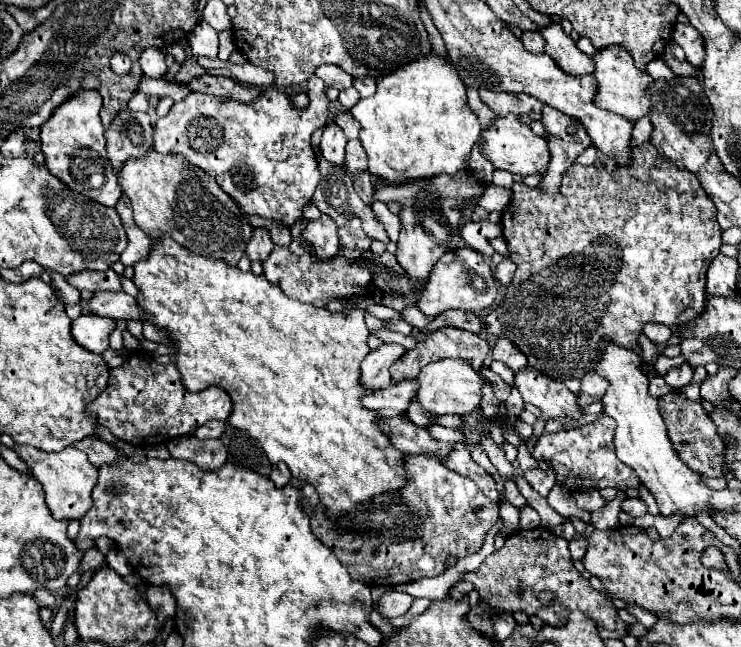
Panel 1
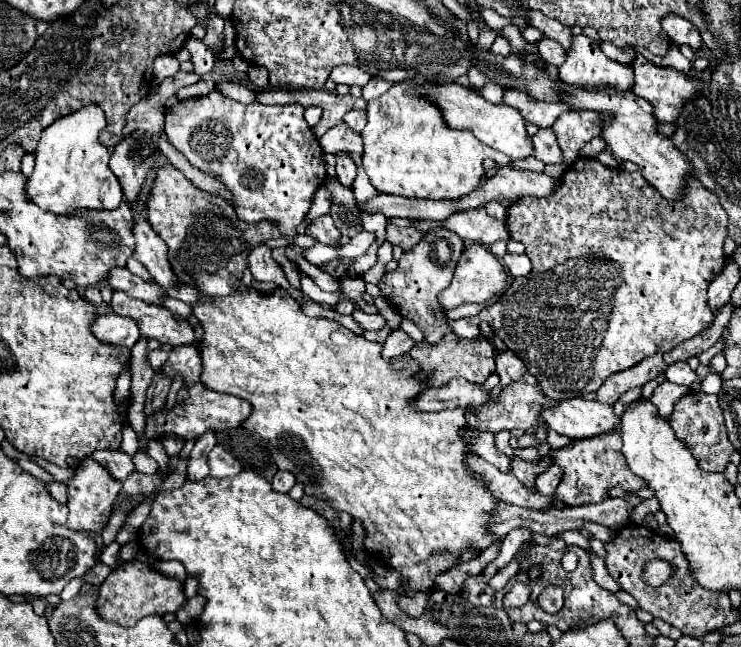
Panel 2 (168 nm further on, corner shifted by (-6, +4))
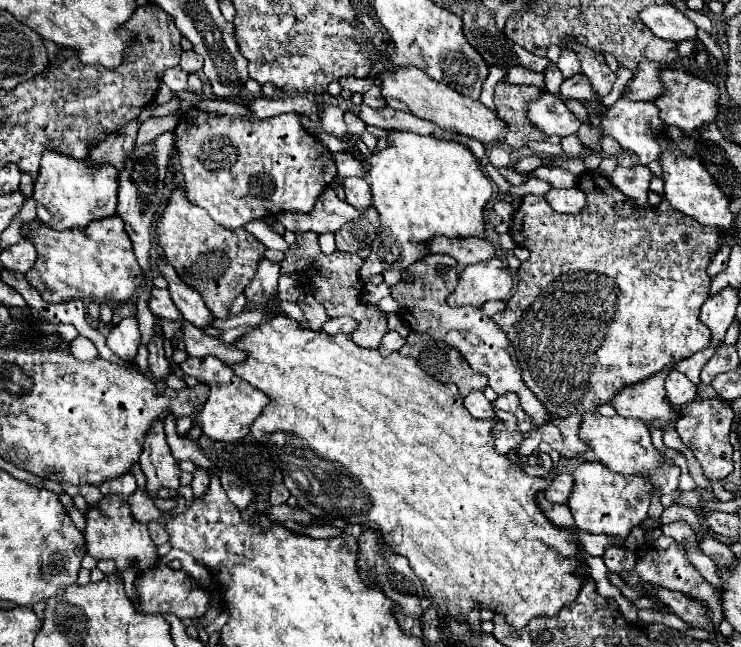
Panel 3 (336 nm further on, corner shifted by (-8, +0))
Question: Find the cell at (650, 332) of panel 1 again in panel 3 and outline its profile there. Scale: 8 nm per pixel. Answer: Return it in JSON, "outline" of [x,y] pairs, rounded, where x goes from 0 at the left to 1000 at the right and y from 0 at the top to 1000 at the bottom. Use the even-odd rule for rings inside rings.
{"outline":[[[895,569],[884,581],[876,581],[873,587],[843,597],[838,606],[833,606],[825,615],[825,628],[838,643],[860,646],[860,649],[868,649],[870,655],[881,655],[887,662],[900,658],[903,652],[908,652],[914,646],[897,618],[895,590],[903,575],[906,575],[906,569]]]}

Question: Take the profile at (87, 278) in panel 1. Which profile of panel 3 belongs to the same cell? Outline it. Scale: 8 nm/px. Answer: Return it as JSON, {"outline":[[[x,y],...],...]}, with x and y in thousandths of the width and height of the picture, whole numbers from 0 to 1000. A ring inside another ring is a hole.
{"outline":[[[204,445],[204,457],[198,464],[201,470],[201,479],[209,485],[209,488],[220,488],[220,491],[233,491],[233,495],[244,495],[244,482],[236,476],[231,457],[228,457],[228,448],[223,445]]]}

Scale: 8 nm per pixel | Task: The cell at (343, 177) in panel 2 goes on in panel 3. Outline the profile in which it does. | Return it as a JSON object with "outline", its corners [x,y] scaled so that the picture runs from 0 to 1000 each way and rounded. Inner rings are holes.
{"outline":[[[466,275],[463,278],[463,294],[466,294],[466,306],[471,315],[476,315],[479,321],[490,325],[495,318],[501,318],[501,291],[493,278],[487,275]]]}

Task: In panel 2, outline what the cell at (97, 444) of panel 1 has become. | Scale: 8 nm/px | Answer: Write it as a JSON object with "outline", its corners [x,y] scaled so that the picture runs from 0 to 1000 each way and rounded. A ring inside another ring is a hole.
{"outline":[[[131,696],[131,699],[123,702],[123,708],[126,708],[134,720],[139,720],[139,723],[142,723],[155,742],[161,742],[161,745],[166,745],[169,736],[174,736],[177,730],[182,730],[179,711],[177,711],[171,702],[166,702],[163,696],[155,696],[155,699]]]}

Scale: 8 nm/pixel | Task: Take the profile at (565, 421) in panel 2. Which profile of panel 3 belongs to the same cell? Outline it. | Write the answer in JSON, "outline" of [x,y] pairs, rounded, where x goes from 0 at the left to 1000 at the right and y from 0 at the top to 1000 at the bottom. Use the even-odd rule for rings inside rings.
{"outline":[[[789,637],[781,658],[781,680],[787,680],[787,686],[792,686],[792,692],[819,723],[830,730],[841,730],[841,733],[865,730],[868,736],[879,742],[879,748],[884,748],[884,757],[889,764],[906,764],[908,757],[914,757],[916,720],[895,711],[895,705],[879,686],[876,662],[870,652],[862,652],[857,646],[841,646],[835,640],[830,640],[827,646],[816,646],[806,637]]]}

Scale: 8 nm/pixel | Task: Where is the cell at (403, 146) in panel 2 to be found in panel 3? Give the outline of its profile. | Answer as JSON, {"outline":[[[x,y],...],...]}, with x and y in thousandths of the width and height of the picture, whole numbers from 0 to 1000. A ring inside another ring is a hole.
{"outline":[[[522,204],[522,229],[493,241],[501,272],[503,318],[511,325],[514,349],[501,374],[503,389],[484,414],[487,433],[501,433],[501,427],[517,417],[547,417],[574,396],[571,374],[587,362],[606,368],[655,368],[652,321],[665,300],[660,272],[630,226],[614,216],[587,213],[584,207]]]}

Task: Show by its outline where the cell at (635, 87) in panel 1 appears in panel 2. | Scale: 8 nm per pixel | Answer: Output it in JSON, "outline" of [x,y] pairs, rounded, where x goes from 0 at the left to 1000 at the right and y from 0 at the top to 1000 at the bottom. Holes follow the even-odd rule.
{"outline":[[[860,87],[860,93],[852,99],[852,105],[857,108],[854,142],[881,161],[881,176],[887,179],[887,189],[892,189],[892,192],[911,189],[914,179],[919,176],[922,161],[946,148],[946,142],[949,142],[949,133],[938,117],[914,111],[911,105],[903,105],[903,102],[884,102],[870,87]]]}

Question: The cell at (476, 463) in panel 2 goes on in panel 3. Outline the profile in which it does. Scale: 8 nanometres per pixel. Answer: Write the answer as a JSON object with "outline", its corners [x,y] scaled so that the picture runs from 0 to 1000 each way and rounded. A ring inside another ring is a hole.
{"outline":[[[725,760],[722,773],[725,773],[727,785],[733,788],[733,794],[735,794],[749,813],[760,813],[760,816],[776,813],[776,810],[773,810],[773,798],[771,798],[765,779],[744,779],[741,773],[735,773],[735,764],[733,764],[733,760]]]}

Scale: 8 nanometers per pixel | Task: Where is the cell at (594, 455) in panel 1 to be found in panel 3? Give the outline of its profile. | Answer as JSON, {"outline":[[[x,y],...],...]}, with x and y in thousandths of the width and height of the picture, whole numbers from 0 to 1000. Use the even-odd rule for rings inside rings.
{"outline":[[[787,714],[776,733],[773,760],[768,767],[768,788],[776,801],[776,813],[784,822],[825,825],[843,835],[849,819],[873,801],[873,785],[879,779],[881,748],[865,733],[835,733],[814,720],[811,714]]]}

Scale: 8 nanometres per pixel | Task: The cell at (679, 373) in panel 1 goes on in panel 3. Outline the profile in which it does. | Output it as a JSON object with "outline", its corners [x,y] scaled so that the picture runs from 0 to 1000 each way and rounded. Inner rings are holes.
{"outline":[[[908,572],[900,581],[897,603],[900,603],[900,612],[903,612],[906,624],[911,624],[911,631],[919,631],[922,624],[933,621],[941,612],[938,594],[924,578],[919,578],[916,572]]]}

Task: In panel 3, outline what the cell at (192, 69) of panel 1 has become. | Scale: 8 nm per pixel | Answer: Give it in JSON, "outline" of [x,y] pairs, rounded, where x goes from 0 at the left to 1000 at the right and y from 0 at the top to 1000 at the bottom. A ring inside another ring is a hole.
{"outline":[[[177,185],[177,189],[169,192],[158,207],[150,207],[150,210],[144,210],[139,219],[134,219],[134,223],[123,232],[120,244],[123,244],[126,250],[152,253],[158,263],[163,263],[169,244],[177,238],[177,223],[182,223],[188,195],[190,195],[188,185]]]}

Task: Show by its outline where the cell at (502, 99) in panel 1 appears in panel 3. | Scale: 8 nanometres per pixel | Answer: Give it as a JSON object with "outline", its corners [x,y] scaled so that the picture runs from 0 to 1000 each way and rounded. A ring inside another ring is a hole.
{"outline":[[[733,142],[725,155],[717,155],[711,164],[714,189],[735,207],[768,210],[779,207],[784,189],[781,182],[760,161],[760,155],[744,142]]]}

